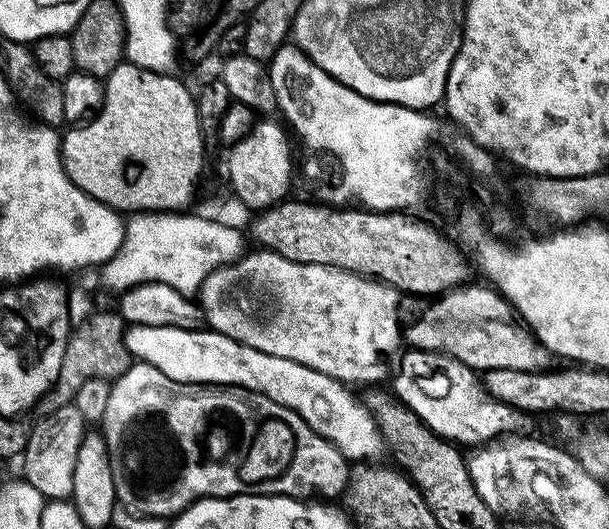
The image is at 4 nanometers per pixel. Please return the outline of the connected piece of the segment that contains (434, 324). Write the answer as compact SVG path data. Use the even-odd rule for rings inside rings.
M462 285L441 294L422 319L406 329L406 339L420 349L438 347L473 371L487 369L532 370L549 368L552 355L527 326L516 325L509 302L493 288ZM514 318L514 319L513 319ZM434 345L434 346L432 346Z

